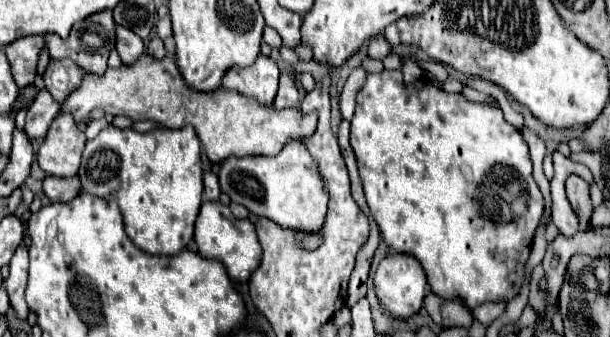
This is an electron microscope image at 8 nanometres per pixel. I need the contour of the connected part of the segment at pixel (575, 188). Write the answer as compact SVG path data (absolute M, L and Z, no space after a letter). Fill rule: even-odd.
M569 175L565 181L567 199L575 213L579 215L581 227L587 227L591 219L591 199L589 199L589 185L579 175Z

